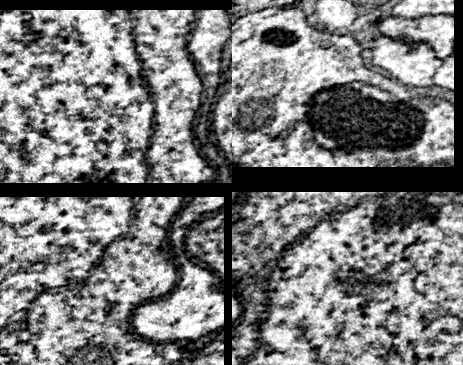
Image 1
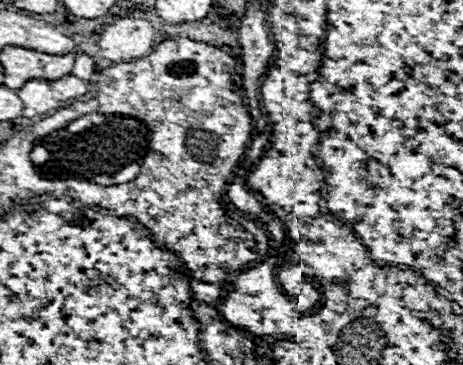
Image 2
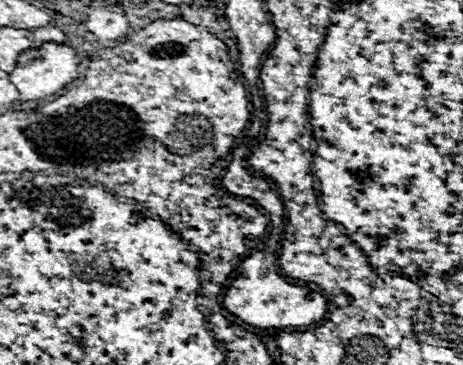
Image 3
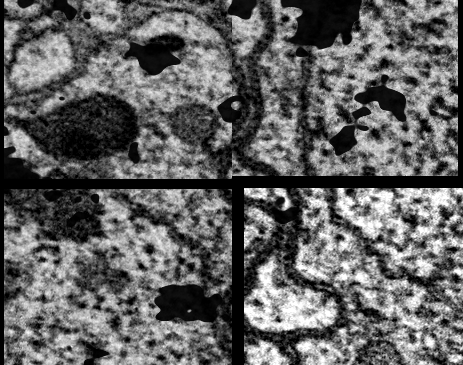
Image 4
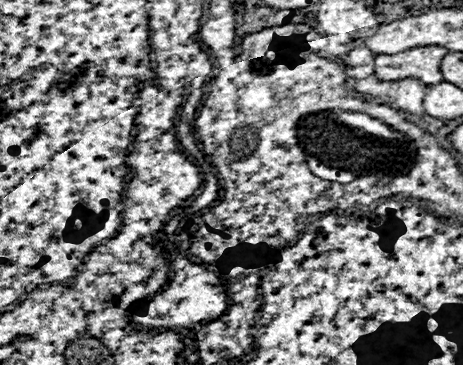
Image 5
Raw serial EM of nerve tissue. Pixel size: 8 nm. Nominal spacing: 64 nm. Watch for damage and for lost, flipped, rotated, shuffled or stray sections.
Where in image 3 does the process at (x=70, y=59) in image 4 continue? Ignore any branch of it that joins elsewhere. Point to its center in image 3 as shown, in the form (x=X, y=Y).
(x=40, y=74)

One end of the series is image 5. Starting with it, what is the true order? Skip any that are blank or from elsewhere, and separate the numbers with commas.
5, 2, 1, 3, 4

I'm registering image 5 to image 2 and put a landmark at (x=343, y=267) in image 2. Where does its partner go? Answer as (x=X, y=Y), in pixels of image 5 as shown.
(x=105, y=286)

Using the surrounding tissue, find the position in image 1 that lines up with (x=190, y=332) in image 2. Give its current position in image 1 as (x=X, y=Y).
(x=272, y=329)

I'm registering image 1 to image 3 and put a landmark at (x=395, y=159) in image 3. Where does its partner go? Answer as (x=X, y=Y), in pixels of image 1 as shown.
(x=67, y=169)

